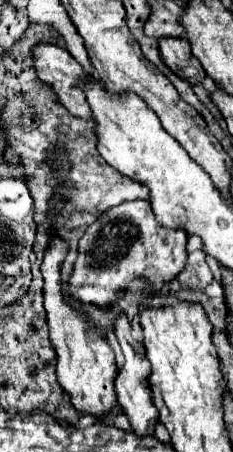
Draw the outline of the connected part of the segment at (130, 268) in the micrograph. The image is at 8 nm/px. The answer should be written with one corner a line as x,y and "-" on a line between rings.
127,201
111,207
103,215
95,219
93,225
87,227
85,235
79,241
79,257
73,265
73,275
69,279
69,295
83,301
95,303
99,307
107,307
117,301
119,293
129,287
135,277
145,277
153,283
171,281
187,261
187,233
183,229
167,229
155,221
155,213
151,209
151,201

